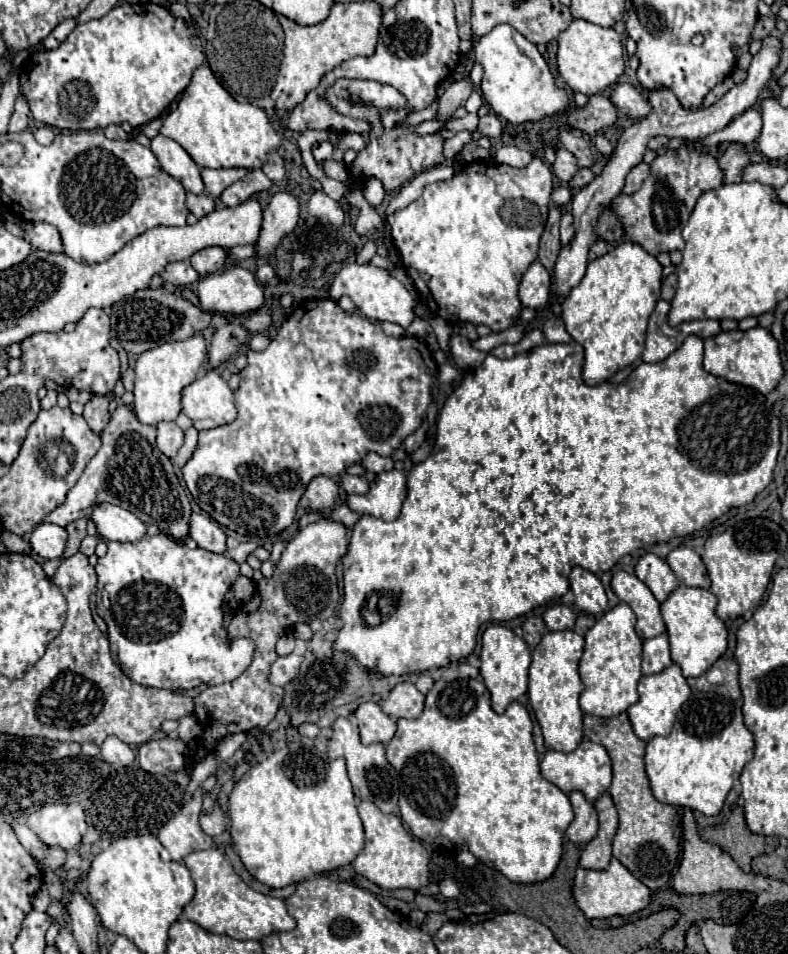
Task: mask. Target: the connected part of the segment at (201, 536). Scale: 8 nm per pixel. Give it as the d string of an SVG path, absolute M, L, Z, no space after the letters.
M193 514L191 516L189 534L199 544L199 548L203 548L203 550L217 552L217 554L225 552L225 532L207 514Z

